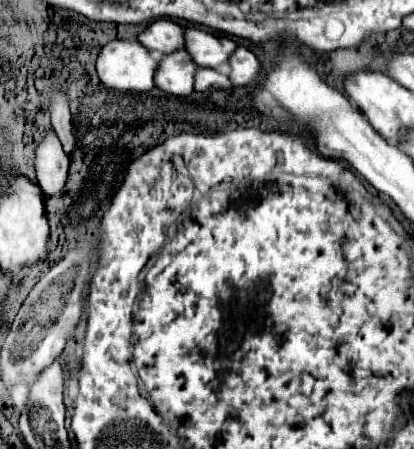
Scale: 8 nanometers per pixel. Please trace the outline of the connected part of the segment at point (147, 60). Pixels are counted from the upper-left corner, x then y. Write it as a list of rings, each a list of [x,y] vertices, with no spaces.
[[[113,40],[103,46],[97,58],[99,80],[113,90],[151,92],[159,60],[141,44]]]

